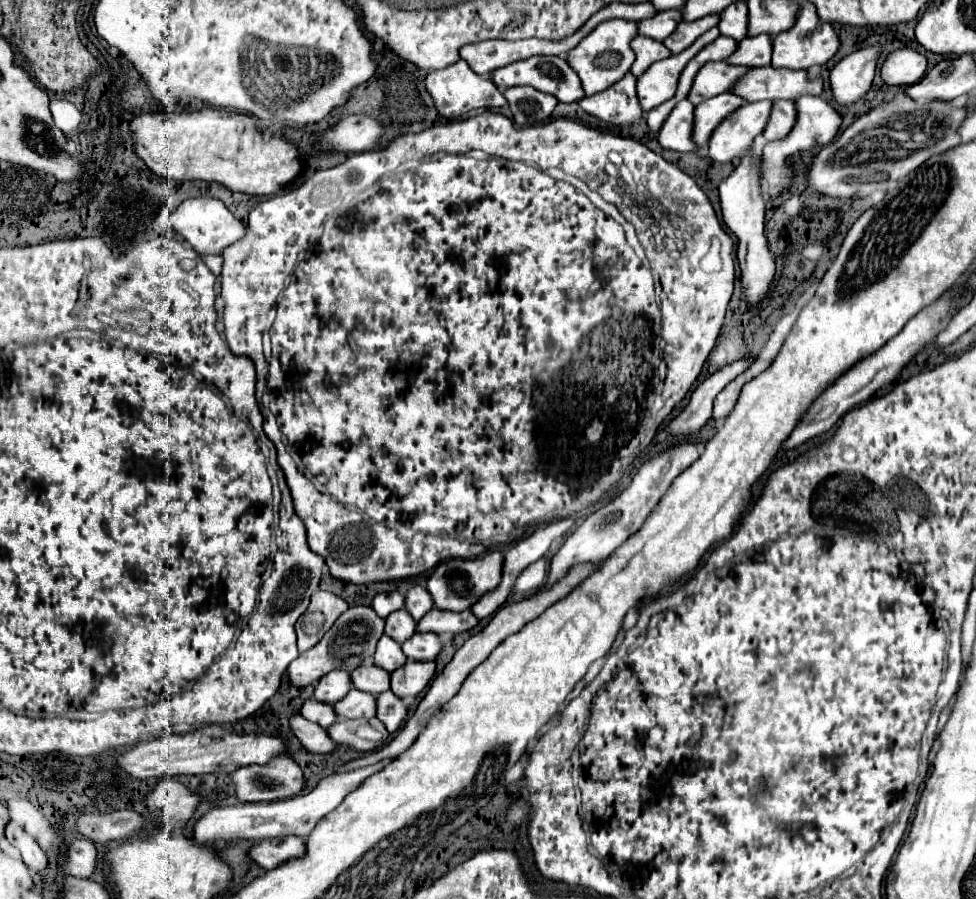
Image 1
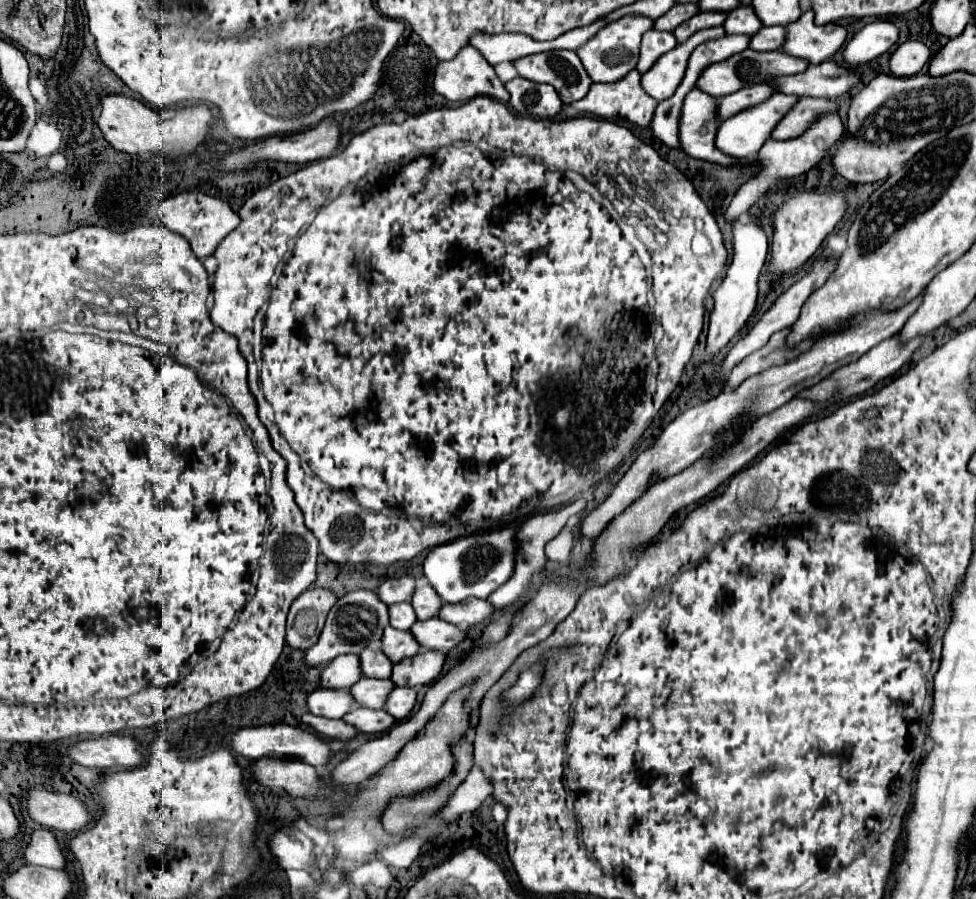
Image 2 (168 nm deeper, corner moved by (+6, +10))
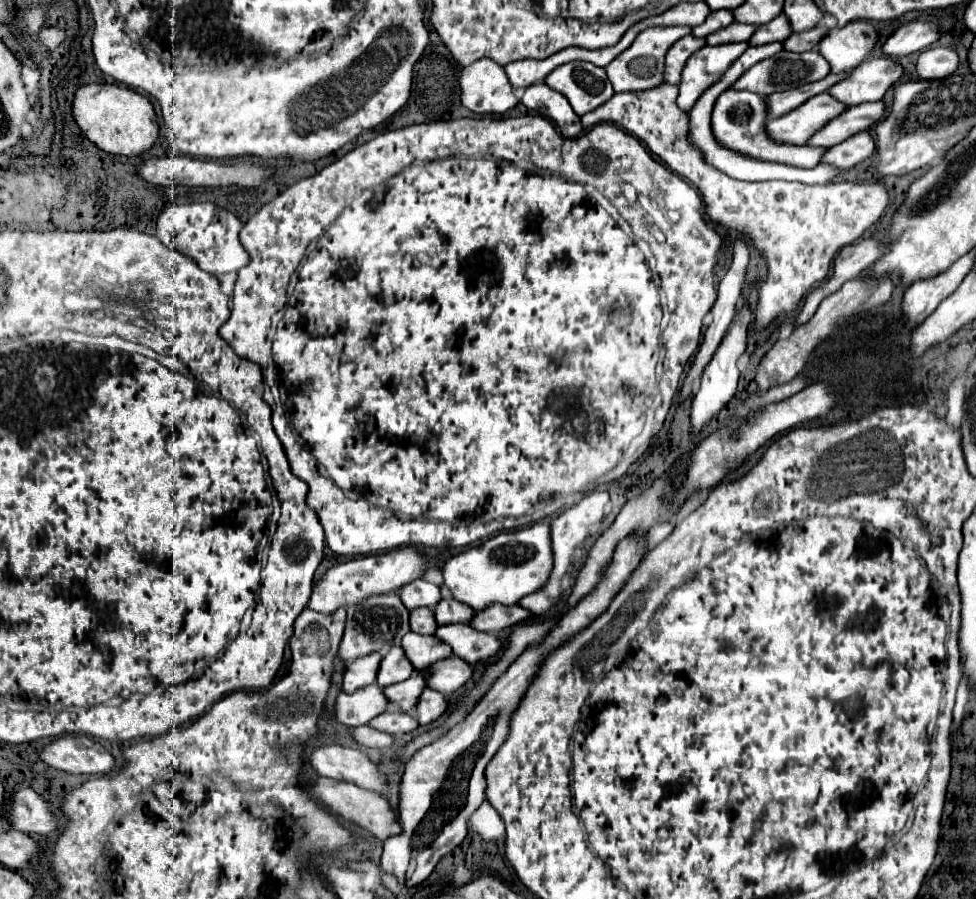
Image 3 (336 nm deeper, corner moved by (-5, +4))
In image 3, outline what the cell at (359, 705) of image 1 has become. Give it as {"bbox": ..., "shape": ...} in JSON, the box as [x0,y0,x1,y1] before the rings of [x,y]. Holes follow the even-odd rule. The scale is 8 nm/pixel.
{"bbox":[383,674,425,712],"shape":[[[413,674],[411,678],[407,678],[405,682],[393,684],[393,686],[385,686],[383,694],[389,698],[391,704],[397,704],[403,712],[411,712],[417,704],[419,694],[425,690],[425,678],[423,674]]]}

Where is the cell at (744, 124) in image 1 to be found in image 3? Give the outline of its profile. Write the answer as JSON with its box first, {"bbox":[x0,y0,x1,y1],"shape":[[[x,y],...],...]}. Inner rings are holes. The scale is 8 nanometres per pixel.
{"bbox":[765,94,847,144],"shape":[[[817,94],[817,98],[809,98],[805,106],[797,106],[797,110],[781,118],[769,118],[765,122],[765,132],[775,138],[773,142],[803,144],[845,108],[847,106],[837,102],[833,96]]]}

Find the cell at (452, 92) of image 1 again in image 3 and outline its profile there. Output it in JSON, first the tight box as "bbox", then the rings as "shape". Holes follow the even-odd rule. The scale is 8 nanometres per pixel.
{"bbox":[459,58,519,114],"shape":[[[489,58],[463,68],[459,86],[463,106],[475,114],[505,114],[519,102],[503,68]]]}

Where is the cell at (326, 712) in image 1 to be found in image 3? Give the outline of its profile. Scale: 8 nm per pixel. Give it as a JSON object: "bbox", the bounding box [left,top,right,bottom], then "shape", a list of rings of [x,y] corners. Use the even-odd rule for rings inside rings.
{"bbox":[335,684,387,726],"shape":[[[369,684],[353,694],[341,692],[335,700],[335,718],[345,726],[363,726],[387,708],[387,698],[381,686]]]}

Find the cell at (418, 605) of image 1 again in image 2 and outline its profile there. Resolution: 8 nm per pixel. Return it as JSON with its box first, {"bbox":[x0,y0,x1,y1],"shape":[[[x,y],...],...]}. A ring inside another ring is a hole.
{"bbox":[412,586,444,620],"shape":[[[424,586],[424,588],[414,590],[412,606],[414,606],[414,612],[416,612],[418,620],[430,620],[430,618],[438,616],[438,612],[444,604],[442,604],[440,596],[434,592],[432,586]]]}

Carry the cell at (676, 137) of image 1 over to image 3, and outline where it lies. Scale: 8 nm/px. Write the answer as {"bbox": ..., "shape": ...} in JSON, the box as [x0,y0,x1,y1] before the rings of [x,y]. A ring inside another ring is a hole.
{"bbox":[711,90,823,168],"shape":[[[725,90],[715,106],[711,116],[711,130],[715,140],[729,148],[737,150],[739,154],[749,154],[749,158],[763,158],[763,162],[785,162],[789,166],[797,168],[813,168],[823,156],[823,148],[811,148],[811,146],[791,146],[791,144],[777,144],[765,134],[765,98],[753,94],[753,92],[737,92],[737,90]]]}

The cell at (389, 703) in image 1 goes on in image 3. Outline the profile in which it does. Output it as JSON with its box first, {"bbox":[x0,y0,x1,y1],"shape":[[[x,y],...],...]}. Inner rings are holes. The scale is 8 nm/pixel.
{"bbox":[415,688,447,726],"shape":[[[425,688],[421,698],[417,700],[417,706],[415,706],[415,716],[417,716],[417,722],[421,726],[437,720],[443,712],[447,710],[447,700],[443,694],[435,692],[435,690],[429,690]]]}

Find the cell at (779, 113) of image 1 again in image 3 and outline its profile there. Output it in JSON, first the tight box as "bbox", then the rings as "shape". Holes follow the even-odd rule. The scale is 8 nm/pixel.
{"bbox":[807,102,885,148],"shape":[[[865,102],[865,104],[849,106],[843,114],[829,120],[821,130],[817,130],[817,134],[813,134],[813,138],[809,138],[807,146],[831,148],[857,132],[869,130],[875,122],[881,120],[883,110],[885,110],[883,102],[869,102],[869,104]]]}

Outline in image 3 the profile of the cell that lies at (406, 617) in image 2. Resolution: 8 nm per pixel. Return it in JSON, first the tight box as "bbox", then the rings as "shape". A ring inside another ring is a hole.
{"bbox":[409,608,437,634],"shape":[[[429,608],[411,610],[409,626],[411,626],[411,632],[417,632],[417,634],[433,634],[437,630],[437,622],[435,622],[433,610],[429,610]]]}

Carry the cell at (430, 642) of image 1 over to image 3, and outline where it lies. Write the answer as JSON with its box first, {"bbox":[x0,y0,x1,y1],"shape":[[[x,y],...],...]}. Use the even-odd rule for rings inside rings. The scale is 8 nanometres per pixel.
{"bbox":[435,624,501,664],"shape":[[[469,624],[439,626],[435,636],[441,638],[441,642],[449,644],[453,654],[469,664],[475,664],[477,660],[487,660],[501,648],[501,642],[495,634],[479,632]]]}

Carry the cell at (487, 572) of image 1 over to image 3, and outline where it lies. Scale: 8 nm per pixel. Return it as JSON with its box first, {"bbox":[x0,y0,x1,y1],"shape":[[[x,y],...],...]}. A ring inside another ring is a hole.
{"bbox":[443,522,551,612],"shape":[[[535,522],[527,528],[519,528],[517,532],[501,532],[481,546],[473,546],[453,558],[449,558],[443,566],[443,584],[451,590],[453,598],[471,606],[475,612],[483,610],[491,602],[499,604],[517,604],[523,596],[537,592],[551,568],[551,538],[549,538],[549,524]]]}

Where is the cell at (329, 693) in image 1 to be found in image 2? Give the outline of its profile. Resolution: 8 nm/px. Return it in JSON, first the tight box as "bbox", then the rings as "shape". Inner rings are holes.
{"bbox":[320,654,362,690],"shape":[[[346,654],[346,656],[334,658],[334,660],[322,670],[320,684],[322,684],[322,688],[326,686],[326,688],[336,688],[336,690],[348,690],[348,688],[354,686],[360,678],[362,678],[360,656]]]}

